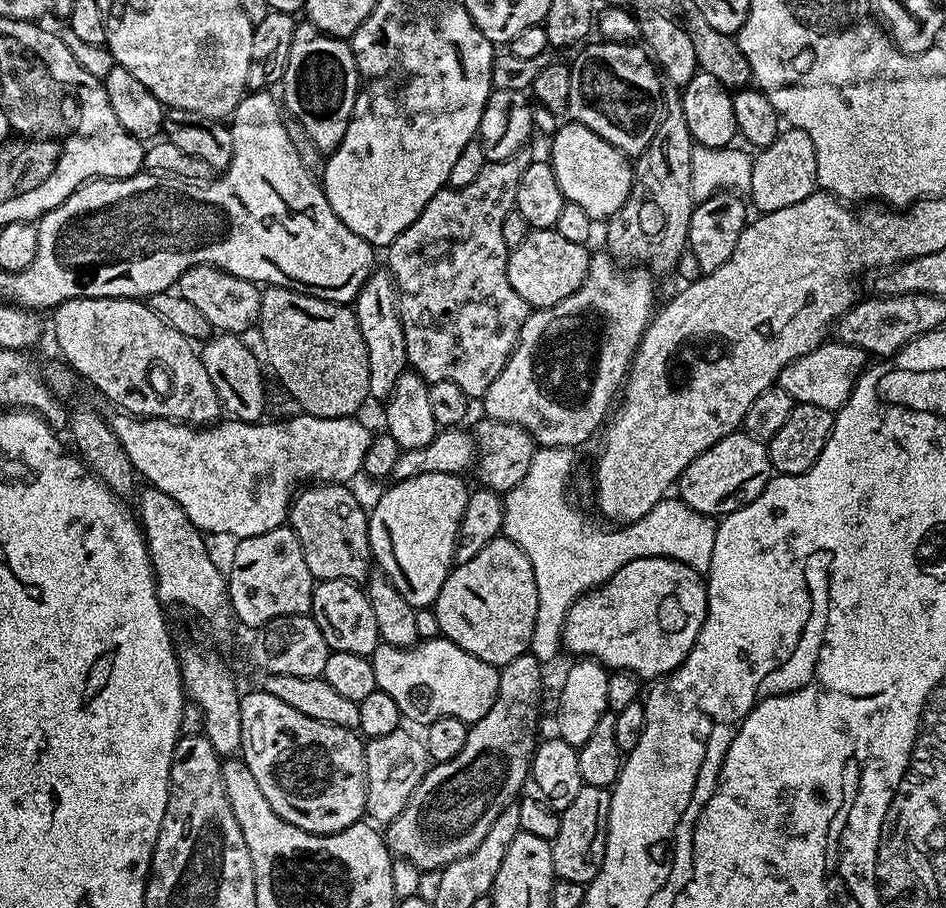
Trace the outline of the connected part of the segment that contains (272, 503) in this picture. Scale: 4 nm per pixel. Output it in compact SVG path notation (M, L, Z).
M299 414L281 424L224 418L211 426L193 426L175 420L160 420L156 416L116 415L120 416L111 417L111 428L135 471L141 477L144 475L151 487L170 494L170 498L186 510L186 518L190 518L201 532L232 536L236 540L281 527L287 521L288 510L301 486L309 482L347 485L352 482L348 480L356 475L359 477L374 435L373 429L368 429L360 418L350 416L322 418Z

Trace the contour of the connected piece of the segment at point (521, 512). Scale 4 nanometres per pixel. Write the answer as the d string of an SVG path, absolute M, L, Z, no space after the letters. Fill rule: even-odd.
M537 447L534 459L530 462L522 482L514 486L514 490L503 493L504 502L504 530L503 535L526 558L530 558L530 566L534 570L534 586L538 586L538 614L534 618L534 634L528 643L528 652L542 666L562 652L562 637L564 635L564 619L570 606L584 593L599 588L626 562L634 562L638 558L670 558L690 566L695 572L707 573L710 558L714 558L714 538L716 537L717 521L713 517L702 514L679 498L665 498L655 504L642 518L627 526L617 527L617 532L603 532L592 524L584 521L584 516L572 505L568 497L568 483L572 480L572 471L576 468L577 453L570 448Z

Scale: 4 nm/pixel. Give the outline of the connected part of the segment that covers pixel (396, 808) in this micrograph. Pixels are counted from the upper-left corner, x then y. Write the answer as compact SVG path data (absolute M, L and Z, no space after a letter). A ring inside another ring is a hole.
M397 730L373 736L364 745L364 773L366 774L366 812L377 825L387 826L410 802L410 794L428 773L430 761L423 739L412 732Z

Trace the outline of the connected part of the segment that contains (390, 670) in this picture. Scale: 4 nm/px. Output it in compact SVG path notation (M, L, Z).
M443 638L420 640L410 648L395 648L380 642L376 645L374 663L377 685L382 686L383 691L391 692L394 699L402 702L406 700L408 692L416 692L416 704L424 708L426 724L434 722L436 718L458 718L463 724L476 724L487 714L490 706L494 706L494 698L498 694L500 673L497 665L482 662L482 658L474 658L474 654L462 650L462 646Z

